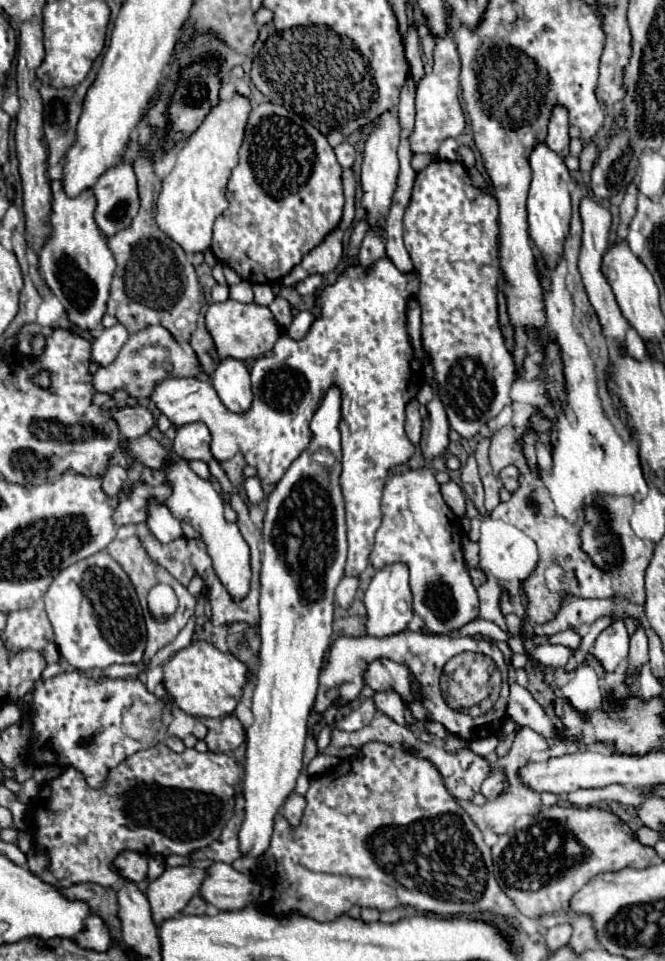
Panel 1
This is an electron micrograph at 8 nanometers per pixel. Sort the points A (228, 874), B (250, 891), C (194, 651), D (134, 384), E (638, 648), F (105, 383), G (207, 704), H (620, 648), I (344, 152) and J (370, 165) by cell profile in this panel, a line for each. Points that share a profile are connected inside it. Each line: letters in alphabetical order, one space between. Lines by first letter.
A B
C G
D F
E
H
I
J

